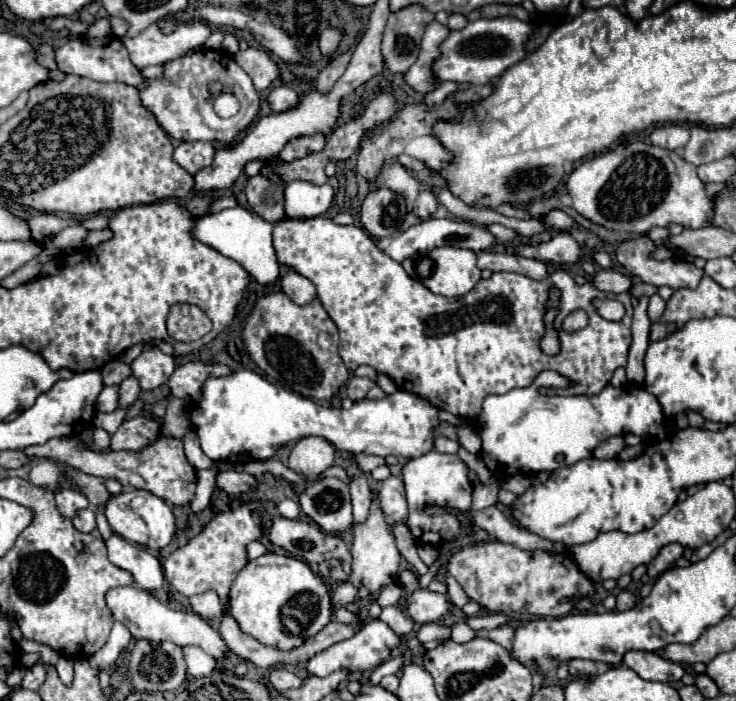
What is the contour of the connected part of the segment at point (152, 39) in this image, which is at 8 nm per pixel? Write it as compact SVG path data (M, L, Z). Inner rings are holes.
M149 25L149 29L141 31L137 37L123 37L121 41L129 51L131 63L141 69L147 65L163 65L189 51L201 49L209 35L211 29L207 25L177 25L171 35L161 33L157 25Z

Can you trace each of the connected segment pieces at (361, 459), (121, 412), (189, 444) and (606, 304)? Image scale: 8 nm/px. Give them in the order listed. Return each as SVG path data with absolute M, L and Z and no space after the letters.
M355 455L355 461L357 461L357 465L359 465L359 469L363 473L369 473L375 467L385 465L385 459L383 457L377 457L377 455Z
M127 405L127 407L117 407L117 409L111 411L111 413L97 413L93 425L95 425L95 427L103 427L107 433L113 435L115 429L123 423L123 417L125 417L127 411L129 411L129 405Z
M187 431L183 437L183 447L185 447L185 457L187 461L195 467L195 469L209 469L213 465L213 461L209 461L209 457L205 457L205 453L201 453L197 435L193 431Z
M611 299L597 301L597 311L607 321L619 321L621 319L621 303L619 301L611 301Z

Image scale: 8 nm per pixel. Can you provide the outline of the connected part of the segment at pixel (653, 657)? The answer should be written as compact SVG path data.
M627 651L623 655L623 665L633 669L639 677L649 679L649 681L663 681L663 683L679 683L681 677L685 675L683 667L659 657L657 653L649 651Z

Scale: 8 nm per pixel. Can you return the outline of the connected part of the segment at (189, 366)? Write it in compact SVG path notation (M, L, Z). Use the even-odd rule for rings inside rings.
M187 361L185 365L179 365L171 379L169 389L175 397L185 401L197 401L197 393L201 393L201 385L207 377L221 377L225 373L231 373L227 365L211 365L205 361Z

